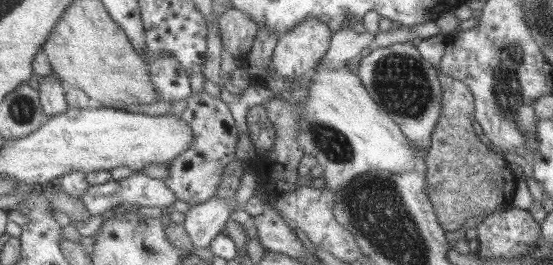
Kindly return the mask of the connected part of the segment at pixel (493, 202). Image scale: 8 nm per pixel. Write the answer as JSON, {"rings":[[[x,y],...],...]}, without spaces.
{"rings":[[[436,34],[428,38],[418,40],[414,44],[417,53],[424,62],[428,62],[436,71],[436,80],[440,82],[440,117],[434,125],[434,131],[430,135],[430,145],[425,157],[421,160],[425,170],[426,196],[428,202],[432,204],[432,210],[436,214],[436,219],[444,231],[456,231],[468,217],[477,215],[480,217],[483,213],[497,212],[497,208],[502,210],[510,207],[512,195],[514,195],[516,177],[508,167],[508,159],[497,150],[490,150],[483,145],[476,133],[472,129],[475,110],[473,107],[473,96],[469,93],[467,86],[452,77],[442,75],[437,71],[438,63],[442,58],[446,36]]]}

